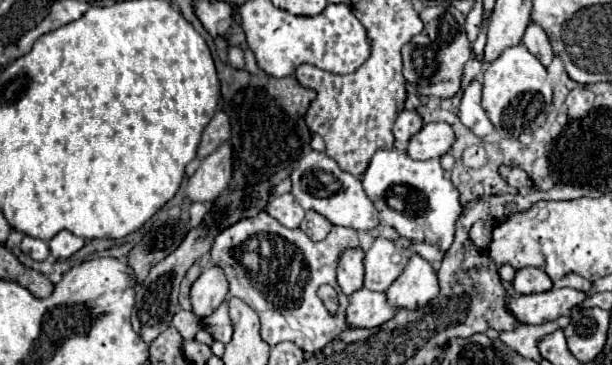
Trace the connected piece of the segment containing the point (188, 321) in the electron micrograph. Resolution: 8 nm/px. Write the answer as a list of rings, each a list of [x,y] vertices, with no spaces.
[[[179,311],[173,317],[173,325],[179,329],[183,339],[191,341],[195,337],[195,333],[199,331],[199,327],[201,327],[201,319],[197,315],[193,315],[191,311]]]

